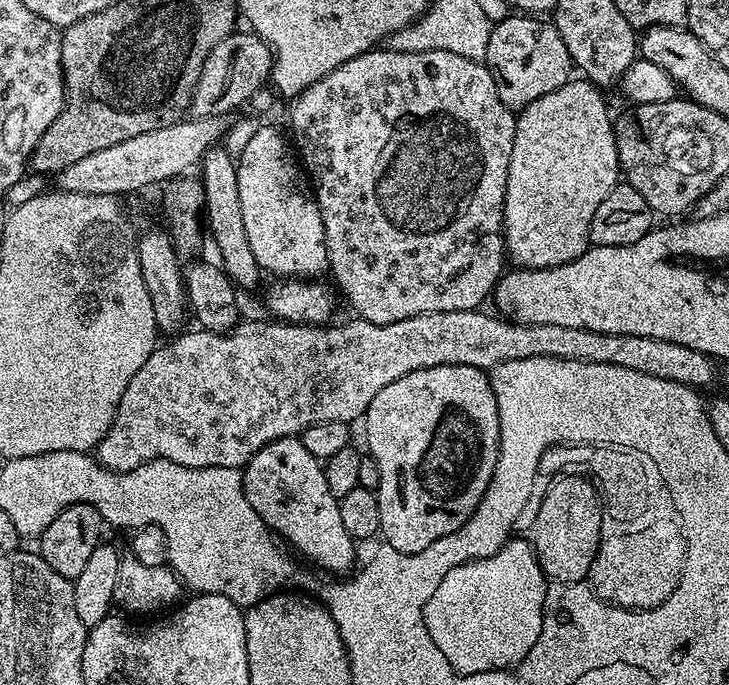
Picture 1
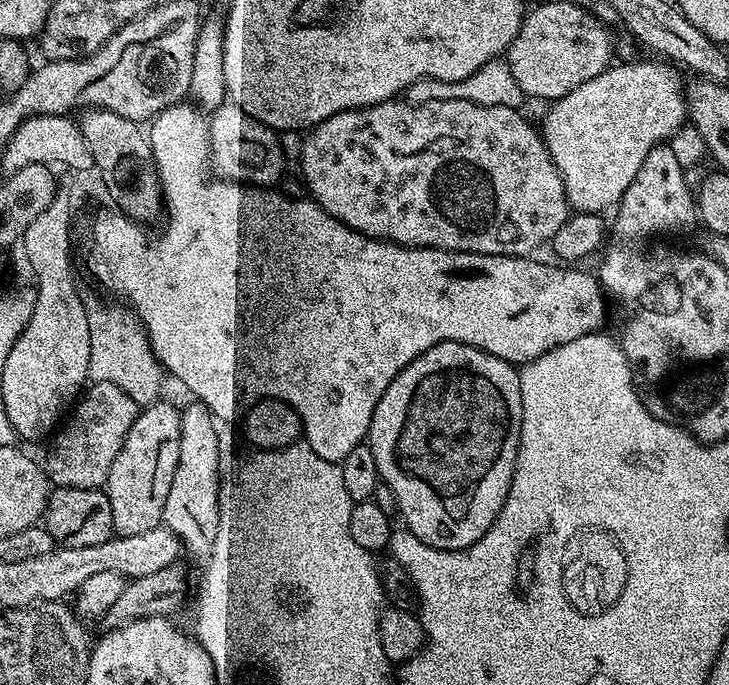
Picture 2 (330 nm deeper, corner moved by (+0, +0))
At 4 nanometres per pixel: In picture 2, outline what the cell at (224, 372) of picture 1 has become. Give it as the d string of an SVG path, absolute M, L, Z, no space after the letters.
M97 380L89 383L83 395L75 401L70 415L51 437L48 457L42 460L49 481L57 488L103 489L108 483L110 466L118 450L122 450L122 442L130 432L130 426L134 426L137 411L138 402L114 382Z

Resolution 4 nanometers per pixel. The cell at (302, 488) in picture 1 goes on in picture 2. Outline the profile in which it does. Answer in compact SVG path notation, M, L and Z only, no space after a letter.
M181 102L179 104L172 104L166 110L158 113L155 120L151 121L150 131L147 133L147 137L149 143L152 144L152 161L156 164L157 174L160 175L160 189L164 191L164 212L166 213L166 219L163 221L163 224L165 223L164 229L161 230L160 237L156 240L155 234L151 232L153 229L149 225L139 224L136 220L129 220L119 210L98 213L96 221L92 224L92 241L88 244L88 272L106 291L121 292L125 296L123 299L126 301L127 307L136 313L136 317L144 325L144 329L148 331L148 341L152 347L153 354L156 355L157 362L160 363L161 369L165 373L167 371L173 372L196 395L193 397L211 410L212 415L216 417L217 421L224 422L224 420L232 420L236 415L237 419L245 409L255 404L258 400L266 400L269 398L280 400L284 396L292 396L292 392L296 392L296 388L300 388L300 376L340 376L340 396L364 396L364 428L366 431L369 431L372 415L382 398L382 394L386 394L386 386L390 386L390 382L394 382L396 375L410 362L414 362L414 358L418 358L423 352L430 350L436 344L441 344L447 340L457 340L463 344L474 346L486 354L494 354L494 358L502 358L506 363L513 366L523 366L534 362L542 354L546 354L566 342L574 342L574 338L582 338L591 332L601 331L605 327L603 325L604 315L608 312L609 304L609 301L606 299L606 293L601 288L599 279L593 273L591 276L590 273L583 272L580 266L558 266L562 268L555 268L552 264L539 264L538 261L532 260L536 258L529 258L528 256L483 256L477 252L448 252L445 248L404 248L401 244L392 244L388 240L371 240L368 236L363 236L361 232L356 232L350 226L338 222L338 218L326 214L326 210L322 210L311 199L291 200L290 197L283 196L280 192L272 192L276 190L268 186L237 184L235 180L220 179L219 176L213 173L210 163L210 153L208 151L208 120L206 119L205 113L191 103Z

